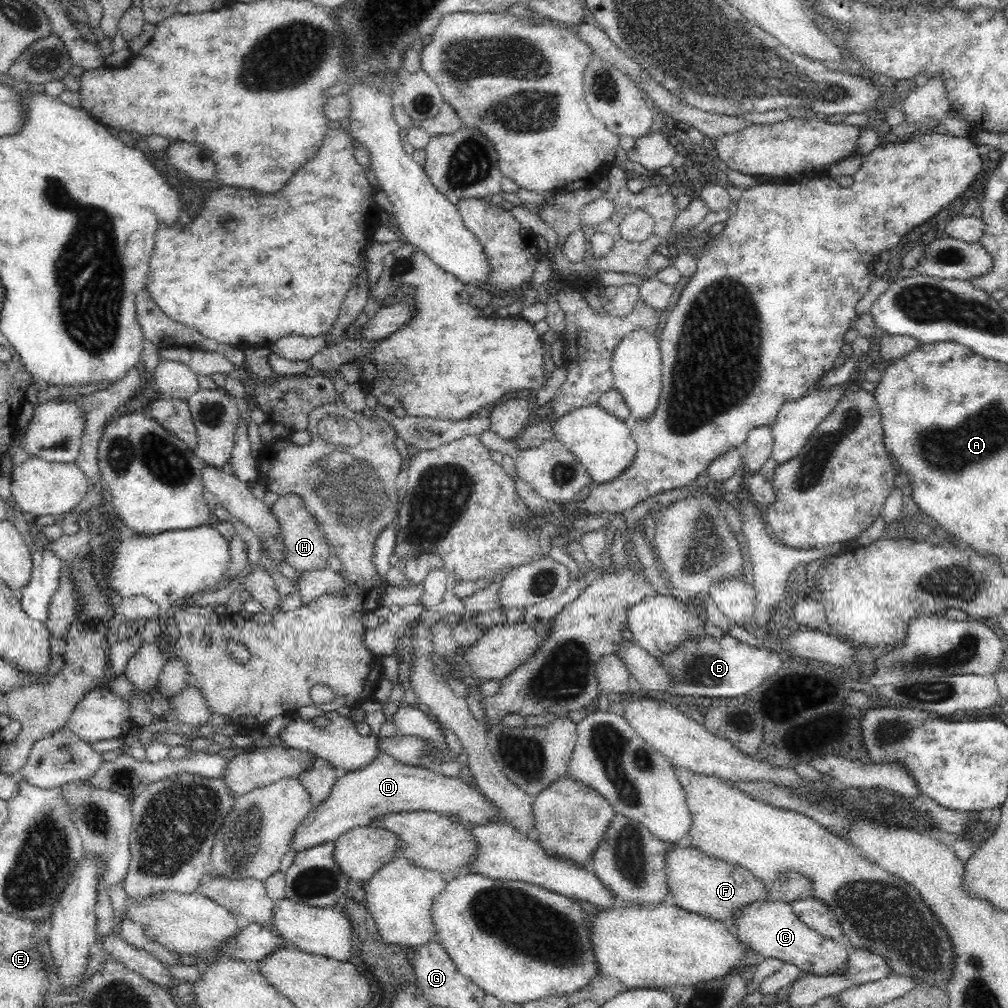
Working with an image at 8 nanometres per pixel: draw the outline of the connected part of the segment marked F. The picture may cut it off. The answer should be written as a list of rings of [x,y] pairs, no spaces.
[[[679,846],[667,852],[667,885],[678,907],[704,918],[732,923],[752,903],[770,901],[765,884],[738,865],[709,857],[696,847]]]

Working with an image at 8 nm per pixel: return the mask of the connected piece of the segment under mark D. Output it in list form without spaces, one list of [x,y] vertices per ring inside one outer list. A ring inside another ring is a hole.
[[[379,755],[362,769],[341,773],[329,797],[300,823],[291,842],[292,850],[299,852],[322,842],[337,841],[353,828],[375,826],[386,815],[410,811],[434,811],[447,817],[459,816],[460,820],[474,827],[488,823],[507,824],[499,808],[462,778],[442,775],[435,768],[405,766],[392,756]]]

